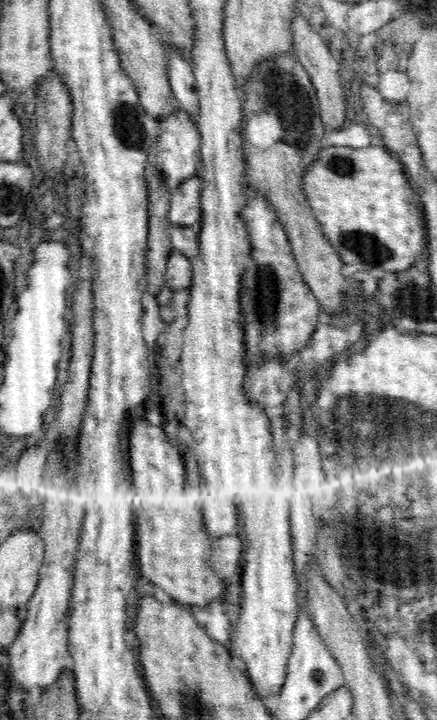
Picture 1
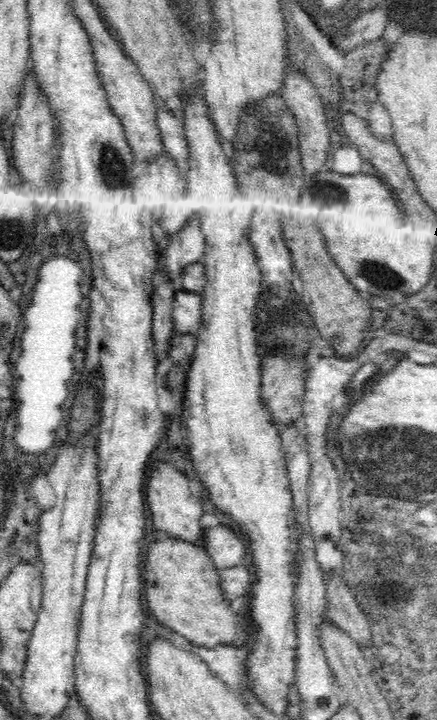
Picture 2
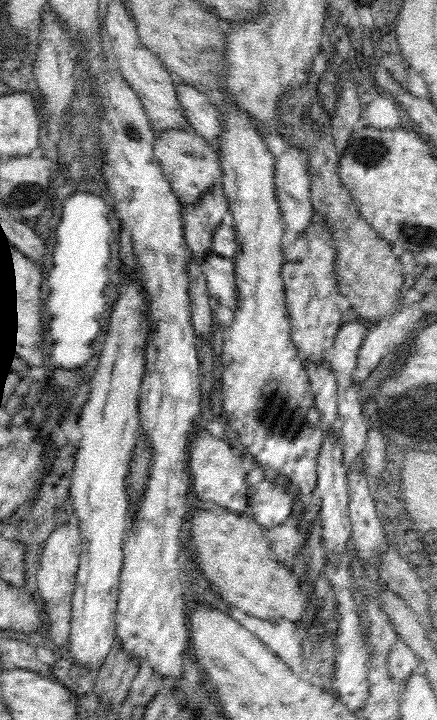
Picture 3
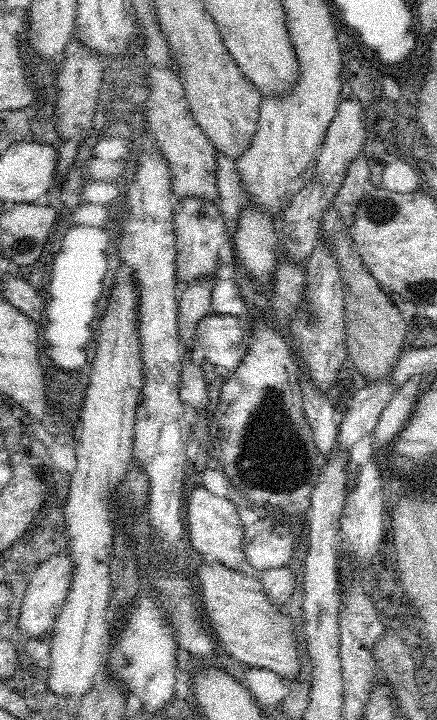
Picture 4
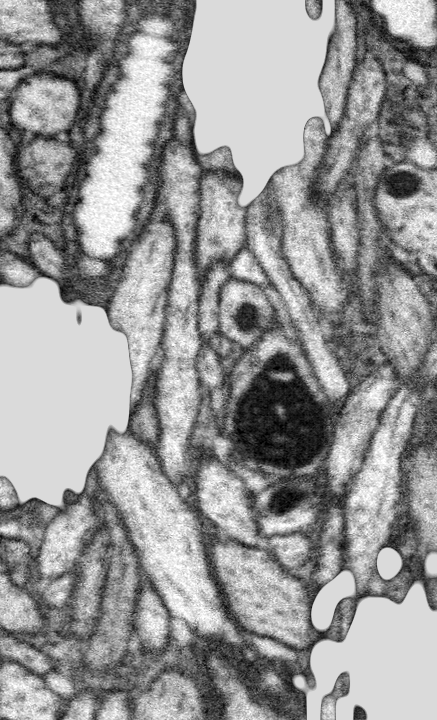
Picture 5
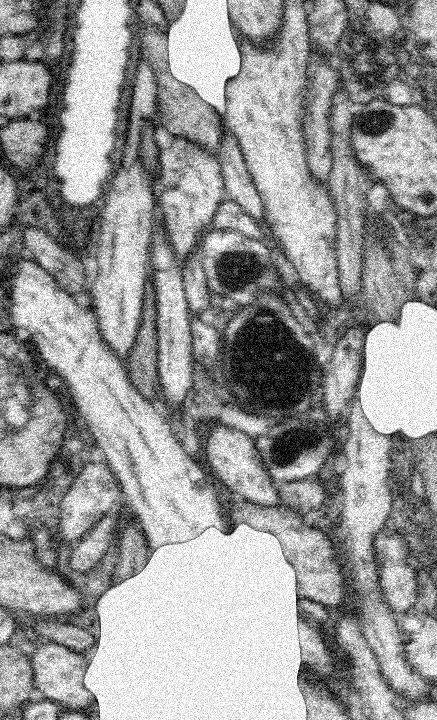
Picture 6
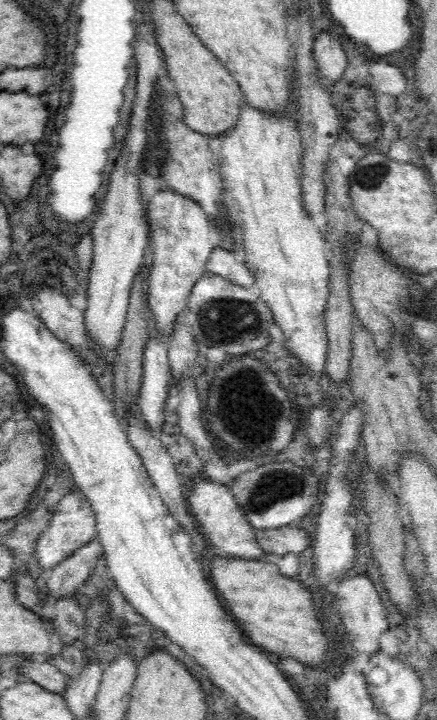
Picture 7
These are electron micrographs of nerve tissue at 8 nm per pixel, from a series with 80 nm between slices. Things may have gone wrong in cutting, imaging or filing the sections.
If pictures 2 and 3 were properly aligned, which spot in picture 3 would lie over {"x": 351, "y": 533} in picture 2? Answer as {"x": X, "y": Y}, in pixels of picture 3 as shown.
{"x": 380, "y": 482}

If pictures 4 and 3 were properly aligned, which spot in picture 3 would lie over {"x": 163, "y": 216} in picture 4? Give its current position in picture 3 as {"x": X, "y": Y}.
{"x": 150, "y": 156}

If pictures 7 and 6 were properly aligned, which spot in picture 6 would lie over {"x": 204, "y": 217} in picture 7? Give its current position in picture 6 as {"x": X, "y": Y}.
{"x": 215, "y": 172}

